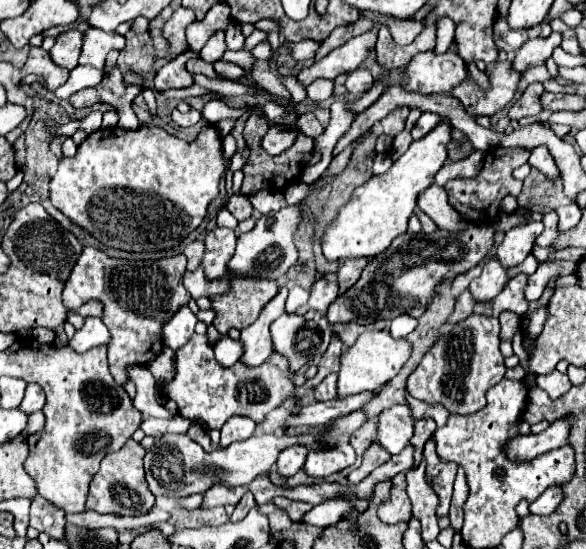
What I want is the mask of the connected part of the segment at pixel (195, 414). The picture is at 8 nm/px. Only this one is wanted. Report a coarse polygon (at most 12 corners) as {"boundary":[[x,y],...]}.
{"boundary":[[208,334],[176,350],[160,390],[178,412],[220,430],[262,422],[340,370],[332,338],[314,378],[294,386],[278,368],[214,358]]}

